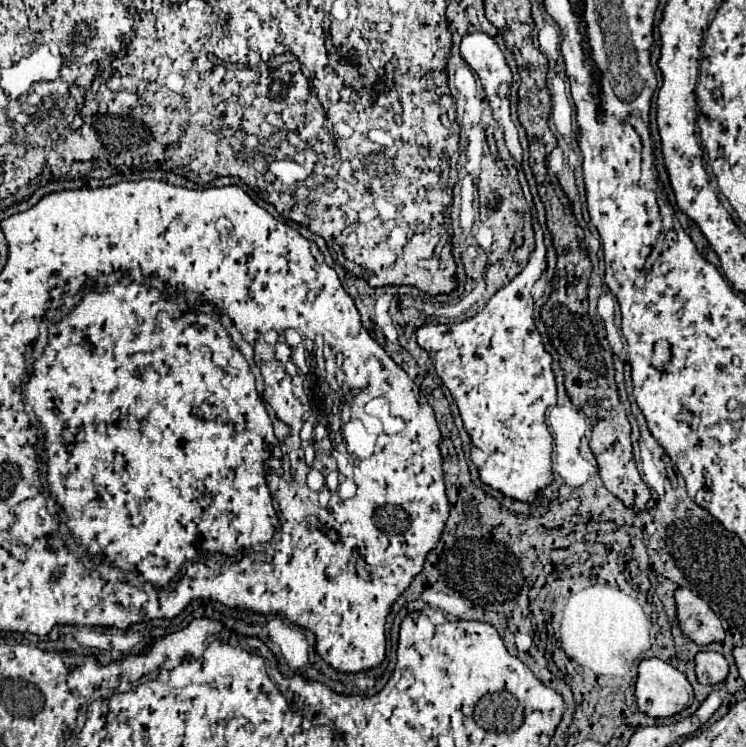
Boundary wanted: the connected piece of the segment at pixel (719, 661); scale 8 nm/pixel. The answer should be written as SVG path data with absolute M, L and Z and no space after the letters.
M706 650L696 654L696 676L700 684L720 684L728 676L728 662L722 654Z

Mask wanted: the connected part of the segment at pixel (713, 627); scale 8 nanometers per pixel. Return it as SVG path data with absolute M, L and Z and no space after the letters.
M678 588L674 596L678 606L680 630L684 632L684 636L688 636L692 642L700 646L724 640L726 634L724 634L722 622L712 612L708 602L692 594L688 588Z

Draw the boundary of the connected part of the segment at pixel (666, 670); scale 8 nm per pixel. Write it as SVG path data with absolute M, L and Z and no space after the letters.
M648 658L638 664L636 702L642 714L650 718L668 718L682 712L694 702L694 690L692 690L692 684L686 680L686 676L678 668L674 668L672 664L660 658Z

